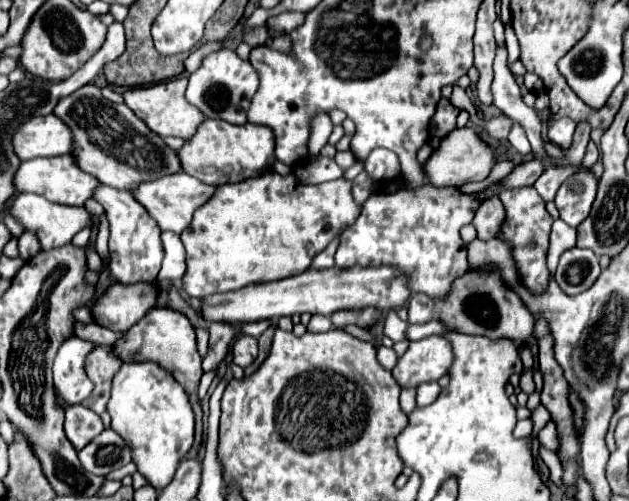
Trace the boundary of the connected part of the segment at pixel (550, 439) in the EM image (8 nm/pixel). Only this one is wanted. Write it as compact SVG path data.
M548 421L548 423L538 431L536 439L538 439L544 447L556 451L556 449L558 449L558 435L556 435L556 425L554 425L554 421Z

